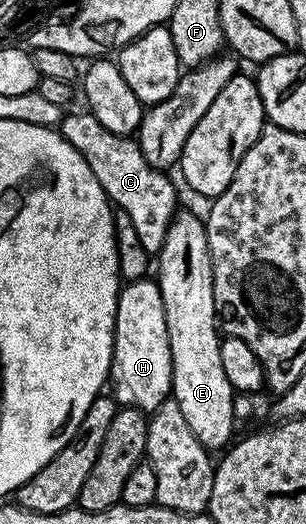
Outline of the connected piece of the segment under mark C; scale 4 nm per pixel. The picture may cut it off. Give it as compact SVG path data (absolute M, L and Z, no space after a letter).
M89 111L82 112L68 112L59 122L58 132L83 156L85 163L89 163L89 171L93 171L97 183L101 183L112 206L129 215L139 242L145 246L147 254L159 254L177 212L174 183L167 178L170 176L164 170L154 169L149 159L145 159L138 140L117 135L108 128L101 127L101 123L97 123Z

